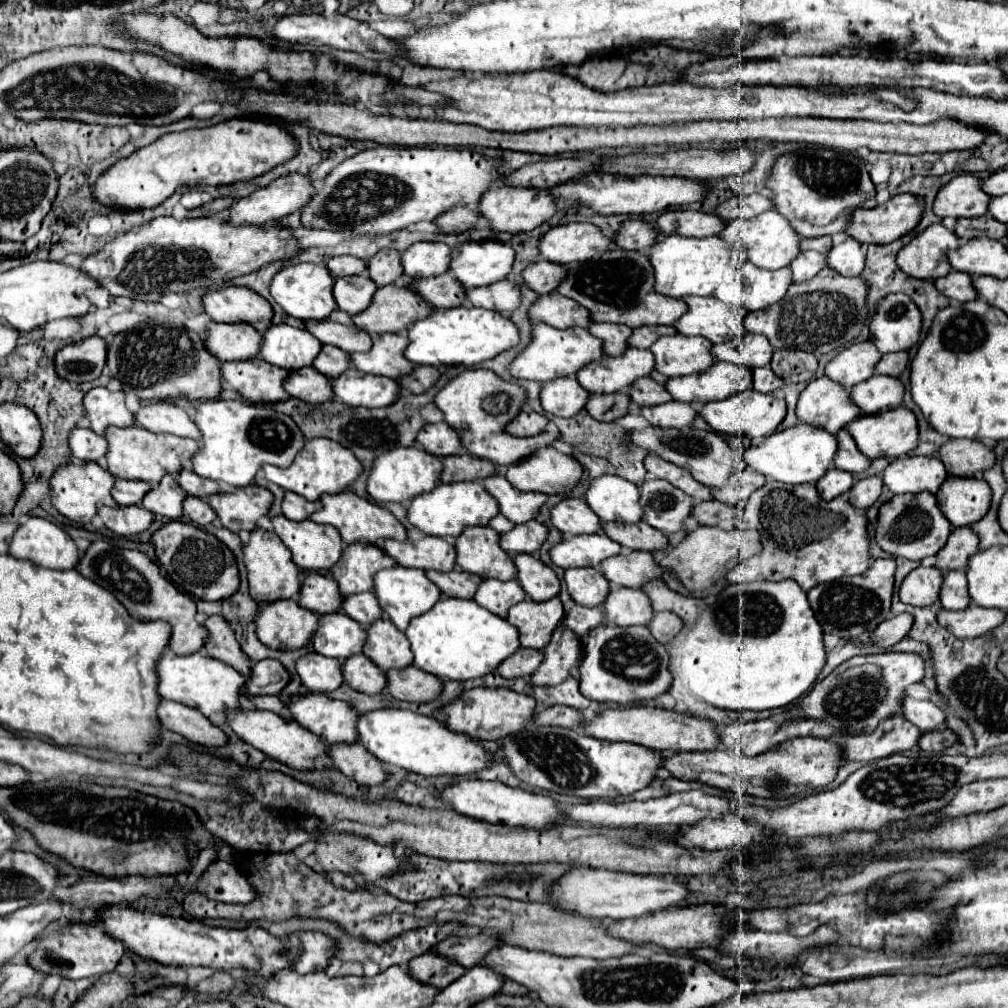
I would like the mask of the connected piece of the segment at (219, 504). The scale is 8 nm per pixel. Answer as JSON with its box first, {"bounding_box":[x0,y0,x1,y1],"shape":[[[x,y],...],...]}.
{"bounding_box":[208,486,274,532],"shape":[[[260,486],[238,488],[234,494],[214,494],[208,498],[208,504],[216,510],[220,522],[230,532],[252,532],[256,528],[256,520],[266,516],[274,502],[274,494]]]}

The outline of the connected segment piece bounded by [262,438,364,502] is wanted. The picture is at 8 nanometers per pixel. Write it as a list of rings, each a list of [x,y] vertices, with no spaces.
[[[314,438],[314,440],[306,442],[306,446],[302,448],[302,452],[298,454],[298,458],[294,460],[294,464],[290,468],[284,470],[284,468],[276,468],[276,466],[266,464],[262,470],[266,474],[266,480],[270,480],[270,482],[278,484],[280,488],[296,492],[296,494],[304,496],[306,500],[314,502],[322,494],[346,490],[350,484],[356,482],[356,478],[362,474],[364,468],[352,450],[348,450],[342,444],[328,440],[328,438]]]

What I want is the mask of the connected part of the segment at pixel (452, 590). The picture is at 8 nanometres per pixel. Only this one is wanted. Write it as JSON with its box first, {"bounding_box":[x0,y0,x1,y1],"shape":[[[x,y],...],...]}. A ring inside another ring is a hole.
{"bounding_box":[426,568,482,600],"shape":[[[454,568],[452,572],[436,572],[436,570],[430,570],[426,572],[426,576],[440,588],[440,592],[444,596],[454,596],[454,598],[468,598],[472,600],[482,578],[476,576],[476,574],[470,574],[470,572],[462,572],[458,568]]]}

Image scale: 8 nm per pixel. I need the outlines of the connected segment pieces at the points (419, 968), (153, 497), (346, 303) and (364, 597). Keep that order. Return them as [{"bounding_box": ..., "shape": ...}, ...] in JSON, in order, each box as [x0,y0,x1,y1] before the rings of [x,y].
[{"bounding_box":[408,954,466,988],"shape":[[[422,954],[408,964],[408,972],[414,976],[414,980],[422,984],[430,984],[436,988],[446,988],[454,980],[458,980],[464,974],[466,968],[446,962],[446,958],[436,958],[436,954]]]},{"bounding_box":[142,476,186,520],"shape":[[[174,476],[162,478],[158,486],[154,486],[146,498],[142,500],[142,506],[158,516],[164,516],[168,520],[180,520],[184,516],[182,502],[186,500],[186,492],[178,486]]]},{"bounding_box":[334,276,376,314],"shape":[[[344,276],[334,284],[334,298],[340,310],[358,314],[366,310],[376,292],[376,284],[368,276]]]},{"bounding_box":[342,592,382,626],"shape":[[[362,592],[344,598],[342,610],[362,626],[372,626],[378,618],[382,618],[382,608],[378,606],[378,600],[372,592]]]}]

